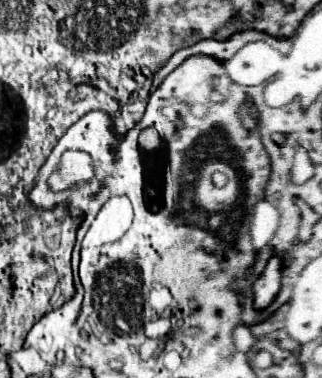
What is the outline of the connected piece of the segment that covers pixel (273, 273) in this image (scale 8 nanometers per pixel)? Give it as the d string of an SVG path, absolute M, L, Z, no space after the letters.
M274 256L268 260L264 272L254 280L252 290L254 290L254 306L256 308L266 308L278 294L280 290L280 260Z

